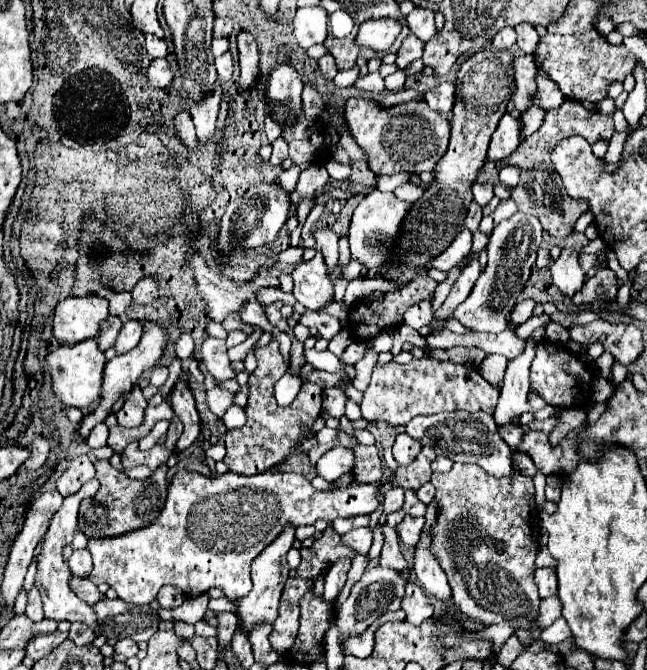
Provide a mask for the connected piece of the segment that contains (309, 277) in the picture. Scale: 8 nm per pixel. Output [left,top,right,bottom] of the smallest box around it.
[291,251,333,311]

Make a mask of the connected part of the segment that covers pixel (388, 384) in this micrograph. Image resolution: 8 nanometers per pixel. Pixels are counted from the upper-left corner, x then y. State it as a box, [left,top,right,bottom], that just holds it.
[361,357,499,427]

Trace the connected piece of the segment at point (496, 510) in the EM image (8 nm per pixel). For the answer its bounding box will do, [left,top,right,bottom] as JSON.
[431,463,539,627]

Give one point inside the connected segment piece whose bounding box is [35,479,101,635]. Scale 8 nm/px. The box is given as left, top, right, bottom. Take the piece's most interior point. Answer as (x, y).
(59, 602)

